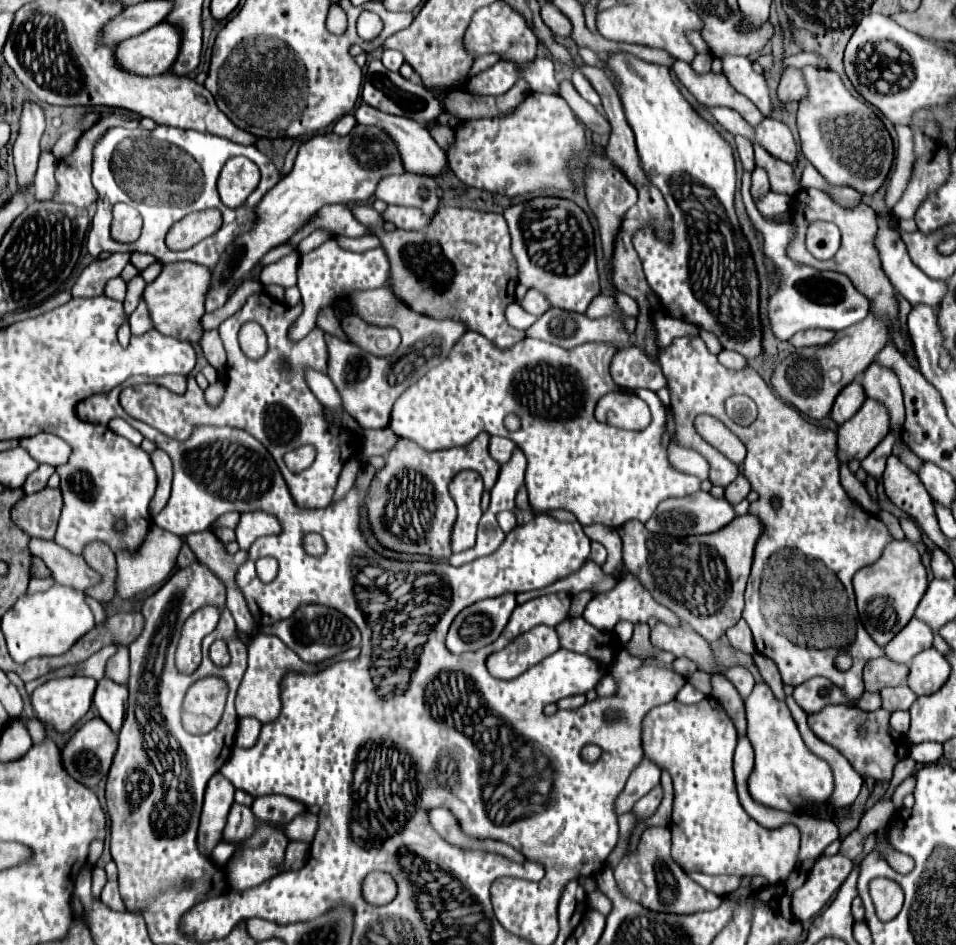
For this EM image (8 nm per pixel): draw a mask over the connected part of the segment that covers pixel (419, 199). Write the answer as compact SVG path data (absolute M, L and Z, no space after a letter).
M399 174L387 176L379 182L375 198L395 204L395 206L413 206L419 208L425 216L435 214L439 206L439 198L435 194L437 180L429 176L413 176L413 174Z

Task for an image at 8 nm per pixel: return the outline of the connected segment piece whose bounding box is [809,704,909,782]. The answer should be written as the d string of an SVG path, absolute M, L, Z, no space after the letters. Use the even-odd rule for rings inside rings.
M831 704L831 706L825 706L823 712L809 714L809 728L817 734L817 738L837 748L863 778L873 778L877 782L891 782L893 768L899 760L903 760L909 754L909 746L903 734L899 736L895 734L895 742L893 742L893 730L889 724L889 716L891 714L883 708L875 712L863 712L853 706ZM861 722L869 722L869 740L861 738L857 732Z

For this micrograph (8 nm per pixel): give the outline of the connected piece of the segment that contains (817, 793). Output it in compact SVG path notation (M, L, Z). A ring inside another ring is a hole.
M765 682L757 684L745 698L745 718L747 738L755 750L755 768L749 776L751 796L763 806L785 812L801 812L807 802L827 804L833 790L831 768L807 750L787 704L777 700Z

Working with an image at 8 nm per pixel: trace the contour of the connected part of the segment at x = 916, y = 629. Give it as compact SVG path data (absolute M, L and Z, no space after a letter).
M911 618L911 622L885 646L885 656L899 664L911 664L913 656L921 650L931 648L933 632L917 618Z

